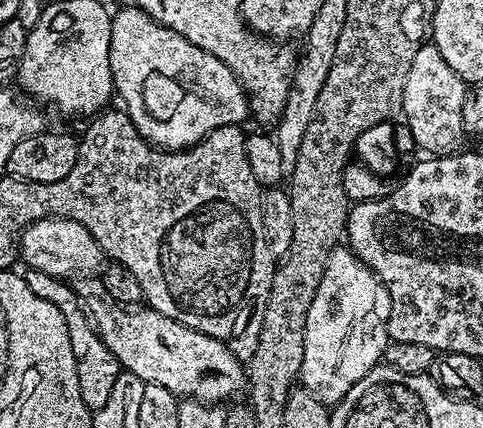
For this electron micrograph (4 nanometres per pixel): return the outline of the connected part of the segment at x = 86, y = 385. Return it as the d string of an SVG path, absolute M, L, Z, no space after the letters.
M27 269L24 274L28 288L40 296L40 300L48 300L48 304L56 304L66 321L66 334L72 340L72 356L78 368L78 383L80 384L80 396L84 404L91 412L104 408L108 404L108 395L116 385L116 376L120 373L120 367L116 356L100 340L100 336L95 332L93 325L88 321L87 315L80 309L78 295L74 292L74 287L69 281L61 278L48 276L48 272Z

